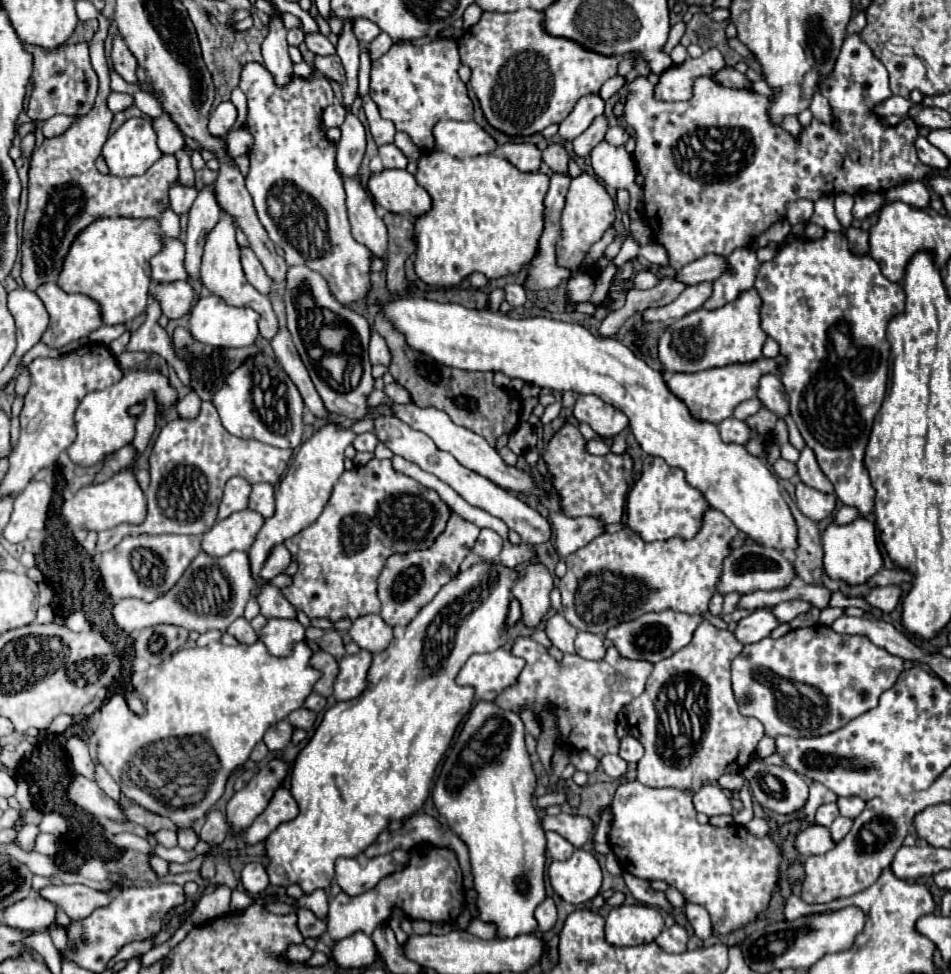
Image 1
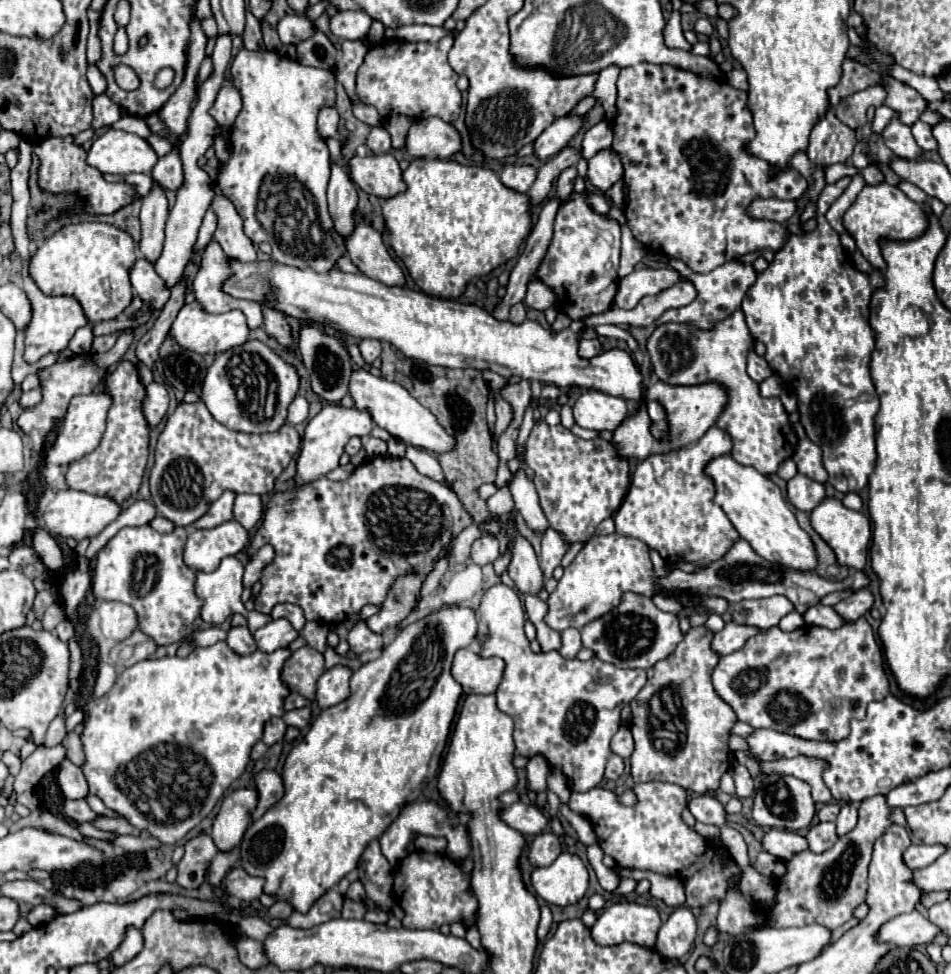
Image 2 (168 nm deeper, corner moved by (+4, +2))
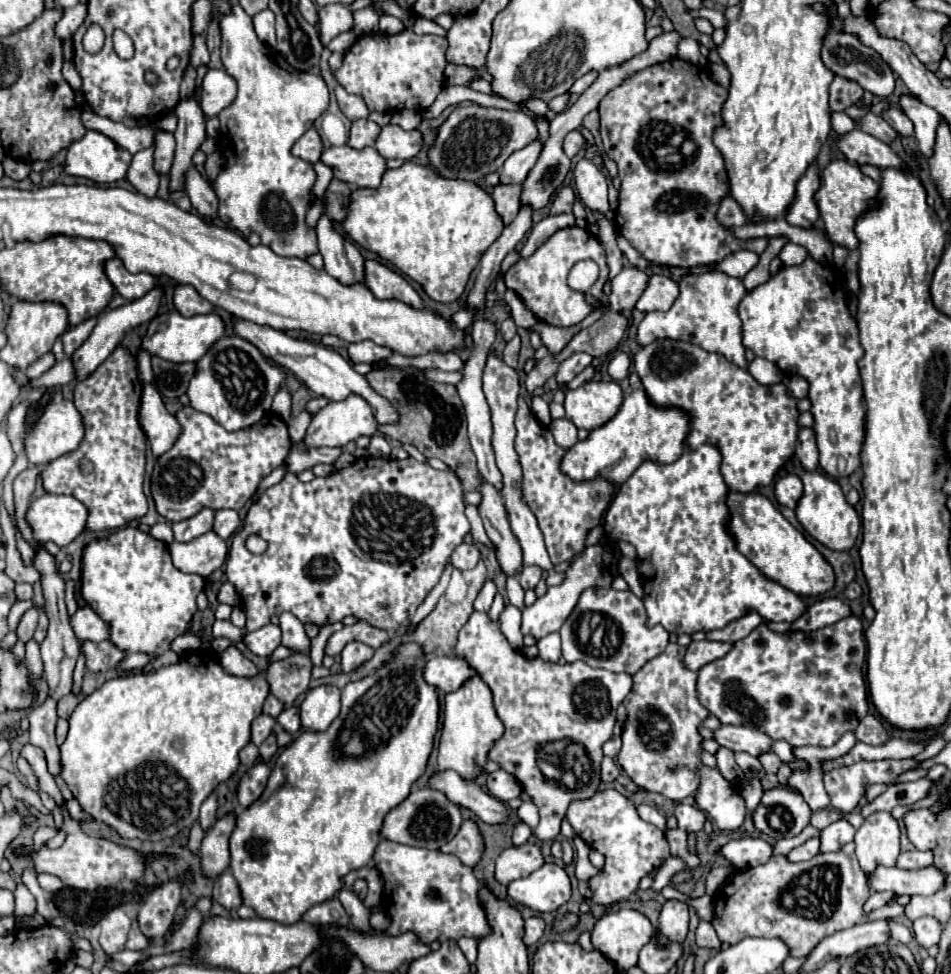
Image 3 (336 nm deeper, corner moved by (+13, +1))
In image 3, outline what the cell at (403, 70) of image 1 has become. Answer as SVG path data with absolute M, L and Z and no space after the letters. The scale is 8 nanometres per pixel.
M403 29L397 35L363 35L345 53L343 67L335 77L347 93L361 97L369 111L411 109L423 113L445 85L445 49L447 37L415 35L411 29Z

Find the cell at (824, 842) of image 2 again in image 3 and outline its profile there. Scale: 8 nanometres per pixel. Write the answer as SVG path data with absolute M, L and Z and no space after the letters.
M811 837L809 841L805 841L803 845L795 847L787 857L791 861L807 861L811 857L815 857L819 853L819 837Z

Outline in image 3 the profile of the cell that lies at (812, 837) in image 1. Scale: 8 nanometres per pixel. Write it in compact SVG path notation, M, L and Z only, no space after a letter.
M743 837L743 839L729 841L721 849L721 853L731 861L735 869L751 869L769 861L769 857L773 855L773 845L763 839Z

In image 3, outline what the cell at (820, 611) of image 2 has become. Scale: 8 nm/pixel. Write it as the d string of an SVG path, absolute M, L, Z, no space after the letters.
M705 443L697 449L687 449L677 461L661 465L645 461L617 491L605 513L605 535L609 541L629 541L637 549L637 567L641 573L641 585L645 589L645 609L651 625L663 625L669 633L695 633L721 629L729 621L741 617L745 611L755 609L767 621L793 623L805 613L807 603L793 591L763 577L763 573L735 549L733 537L725 531L729 511L725 507L727 485L719 471L721 453L717 447Z

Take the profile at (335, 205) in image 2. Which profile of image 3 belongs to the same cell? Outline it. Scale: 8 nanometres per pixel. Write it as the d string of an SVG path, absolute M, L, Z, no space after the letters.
M327 213L317 221L319 253L325 259L325 271L337 281L349 285L363 281L363 257L353 243L349 243L335 227Z

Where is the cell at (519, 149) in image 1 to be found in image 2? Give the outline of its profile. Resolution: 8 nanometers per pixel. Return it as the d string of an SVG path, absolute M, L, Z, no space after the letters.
M506 164L500 172L500 180L514 192L528 192L536 180L536 168L530 164Z

